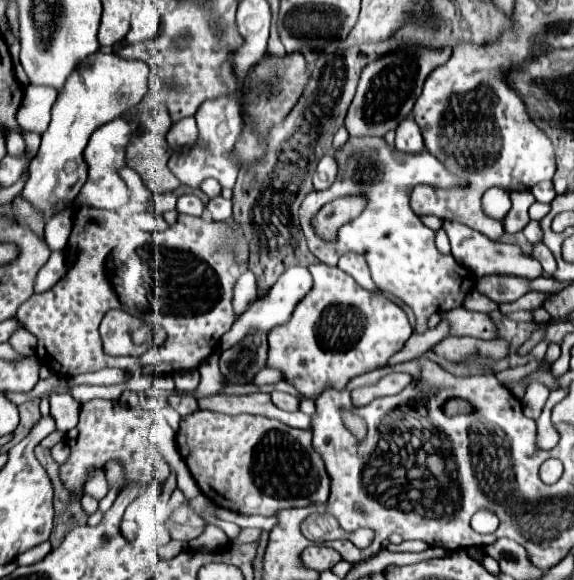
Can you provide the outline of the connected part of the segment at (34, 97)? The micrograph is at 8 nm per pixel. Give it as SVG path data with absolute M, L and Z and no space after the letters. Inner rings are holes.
M27 85L23 101L17 111L17 123L35 133L43 133L51 119L51 107L55 103L55 91L51 87Z

